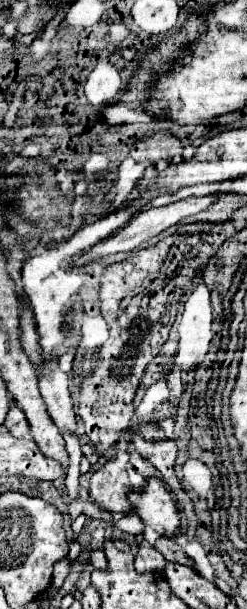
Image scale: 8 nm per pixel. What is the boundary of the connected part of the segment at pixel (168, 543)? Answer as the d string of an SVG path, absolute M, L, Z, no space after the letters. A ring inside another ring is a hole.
M160 537L158 541L156 541L156 545L154 545L162 555L164 555L164 559L166 561L172 561L172 563L180 563L180 565L188 565L188 567L194 567L194 563L192 563L192 559L172 541L172 539L164 539L164 537Z

